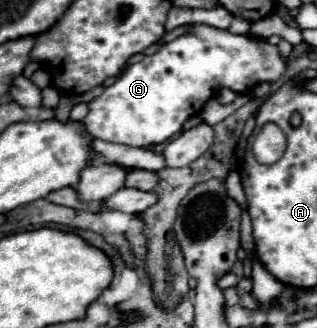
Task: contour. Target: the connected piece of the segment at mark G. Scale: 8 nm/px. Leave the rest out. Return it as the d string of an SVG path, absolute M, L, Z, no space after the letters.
M192 23L190 29L174 41L162 45L156 53L144 55L138 63L128 65L122 75L104 89L104 93L88 103L88 115L80 121L86 135L110 143L128 147L144 147L150 143L164 143L182 131L188 117L198 115L204 103L218 95L220 89L228 87L236 93L250 93L258 83L274 83L286 69L286 59L280 57L278 49L266 39L250 35L234 35L224 29L216 29L202 23Z

